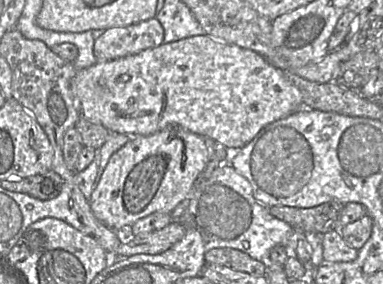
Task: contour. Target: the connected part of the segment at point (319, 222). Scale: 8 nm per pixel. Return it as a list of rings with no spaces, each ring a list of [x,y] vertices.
[[[329,201],[310,208],[290,206],[269,207],[269,213],[289,224],[297,233],[321,233],[339,230],[339,218],[344,208],[343,203]]]

